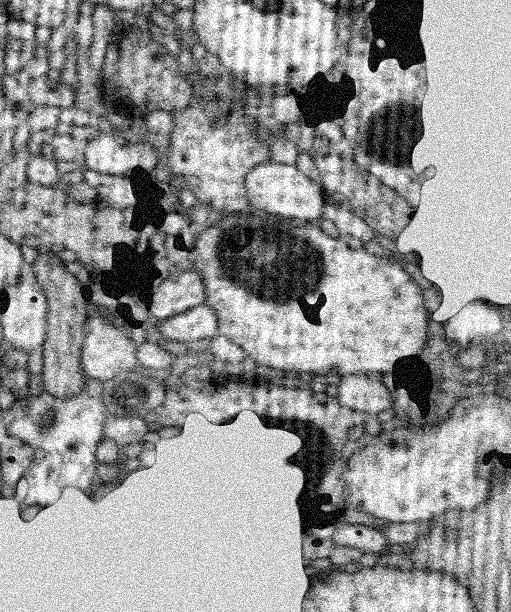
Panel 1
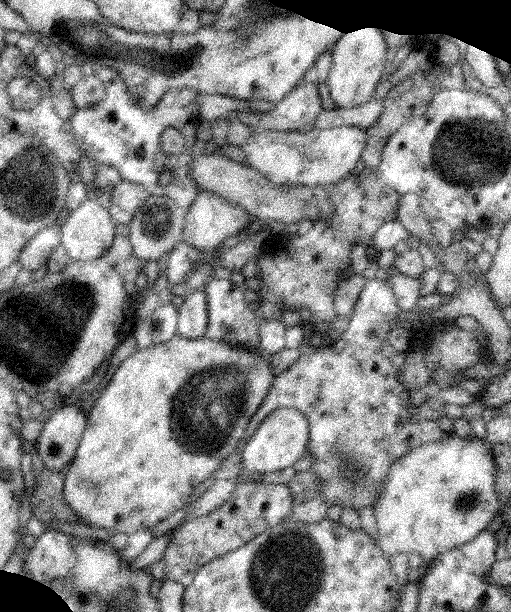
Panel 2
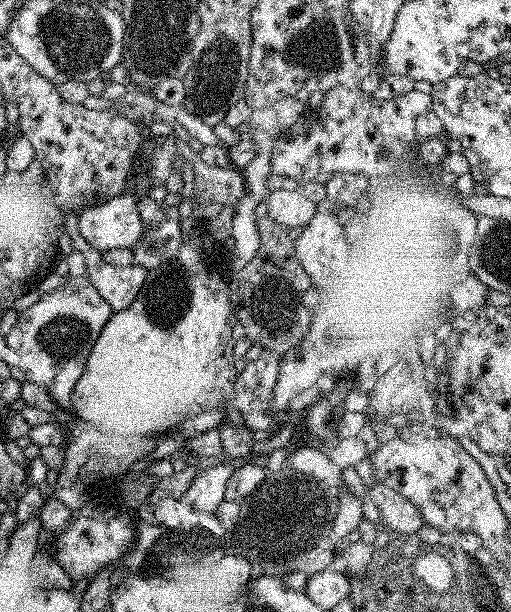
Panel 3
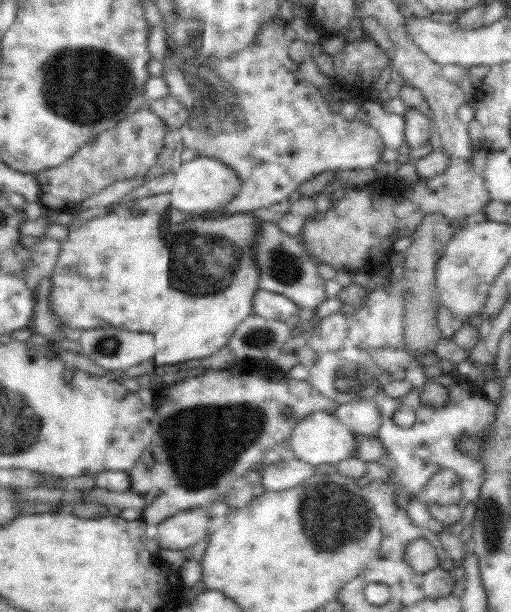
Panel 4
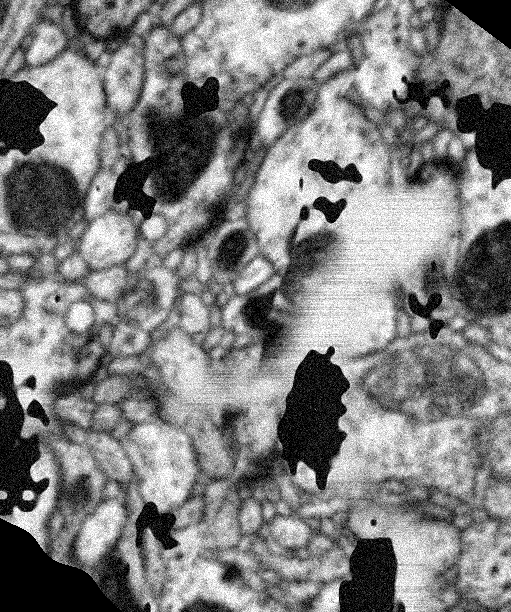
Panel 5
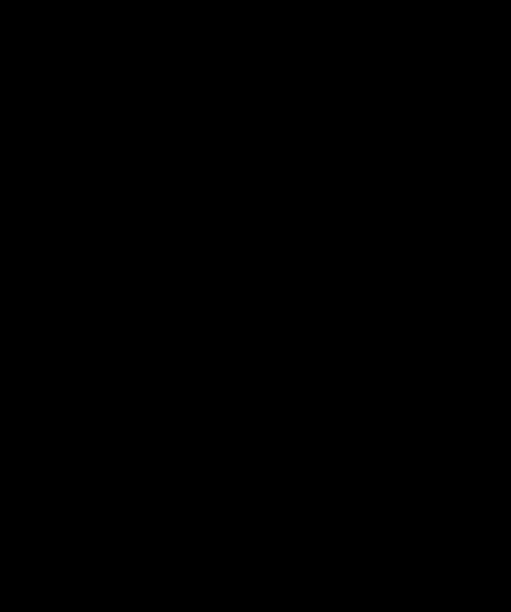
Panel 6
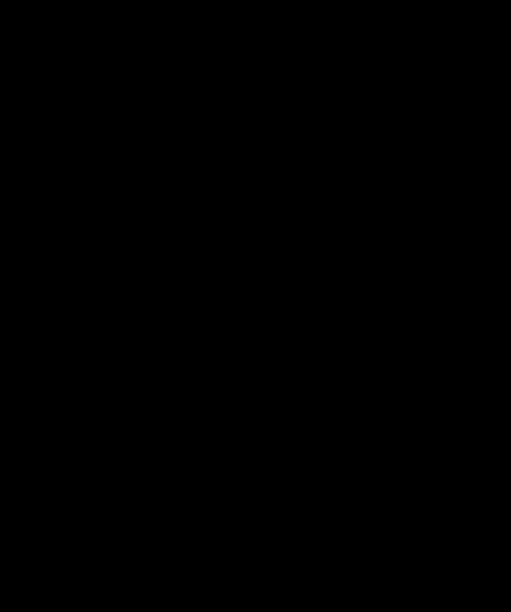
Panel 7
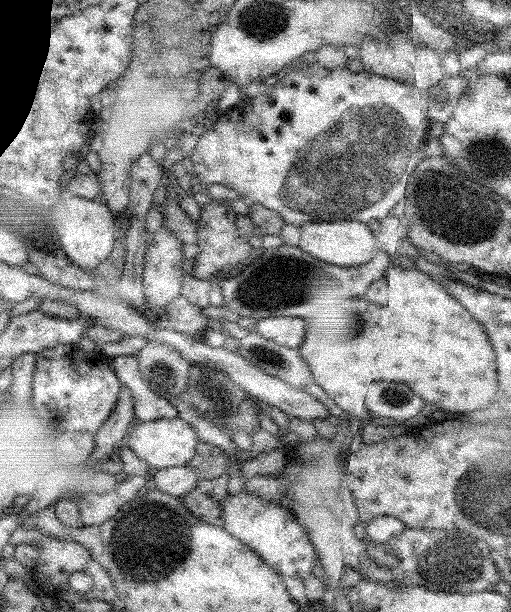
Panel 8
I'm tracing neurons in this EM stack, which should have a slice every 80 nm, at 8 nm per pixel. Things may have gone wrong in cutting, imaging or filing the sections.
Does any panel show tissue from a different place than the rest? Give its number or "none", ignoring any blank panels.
3

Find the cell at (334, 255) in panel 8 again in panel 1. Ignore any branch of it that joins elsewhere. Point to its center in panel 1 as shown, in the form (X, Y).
(276, 188)

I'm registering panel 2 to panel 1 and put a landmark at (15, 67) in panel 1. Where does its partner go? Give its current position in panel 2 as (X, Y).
(501, 244)

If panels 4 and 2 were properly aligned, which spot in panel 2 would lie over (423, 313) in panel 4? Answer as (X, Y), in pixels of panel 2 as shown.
(247, 188)

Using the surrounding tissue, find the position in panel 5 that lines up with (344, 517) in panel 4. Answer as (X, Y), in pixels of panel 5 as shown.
(33, 208)

